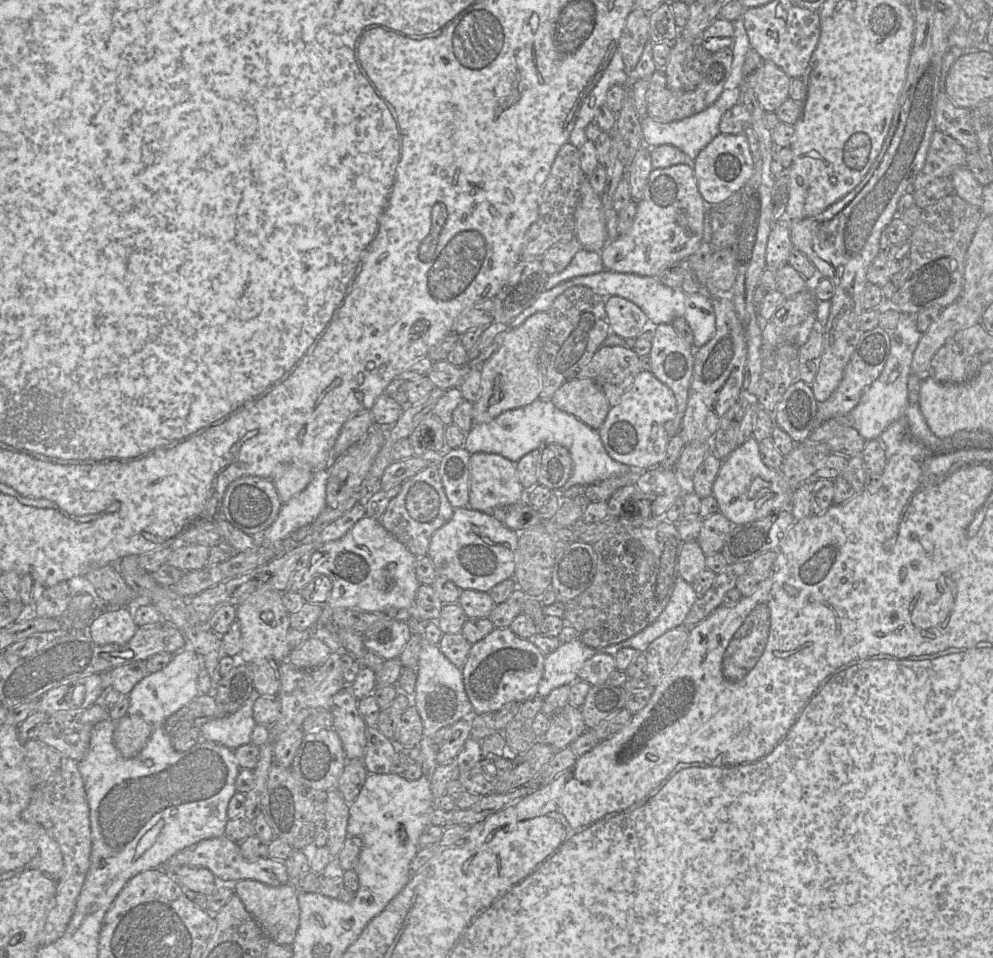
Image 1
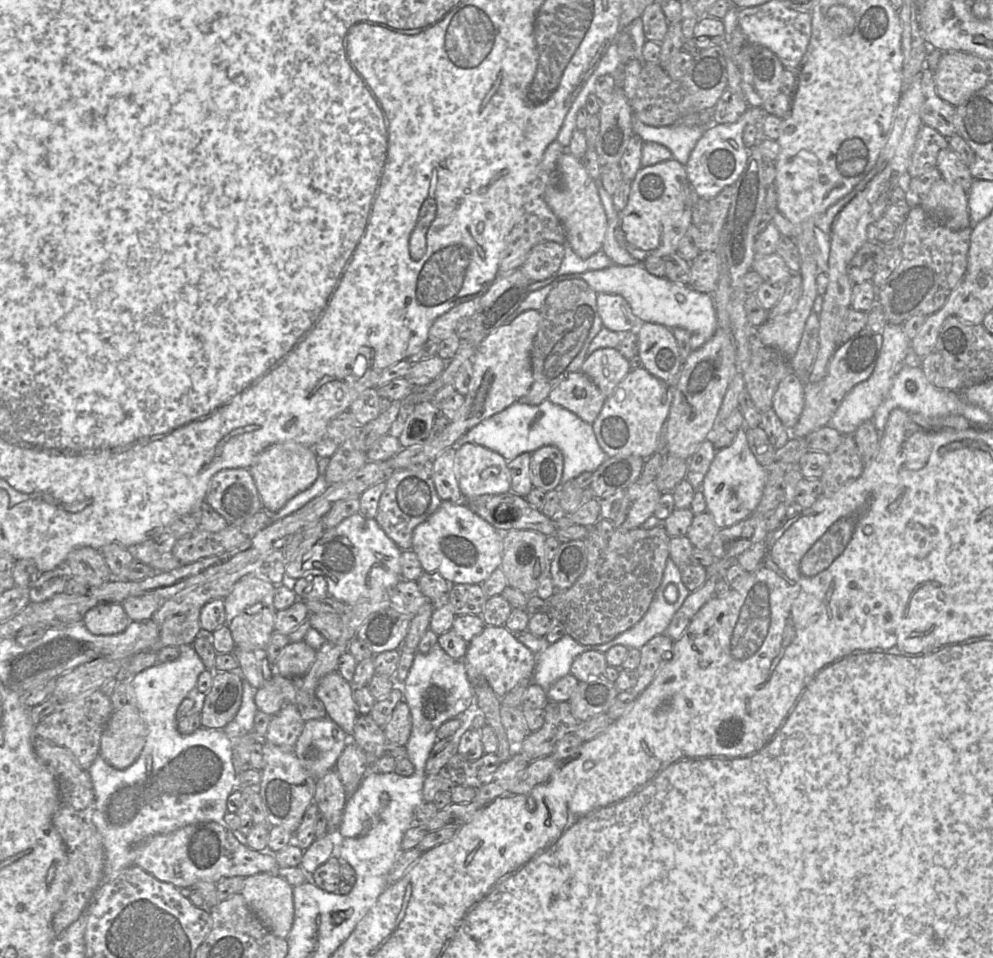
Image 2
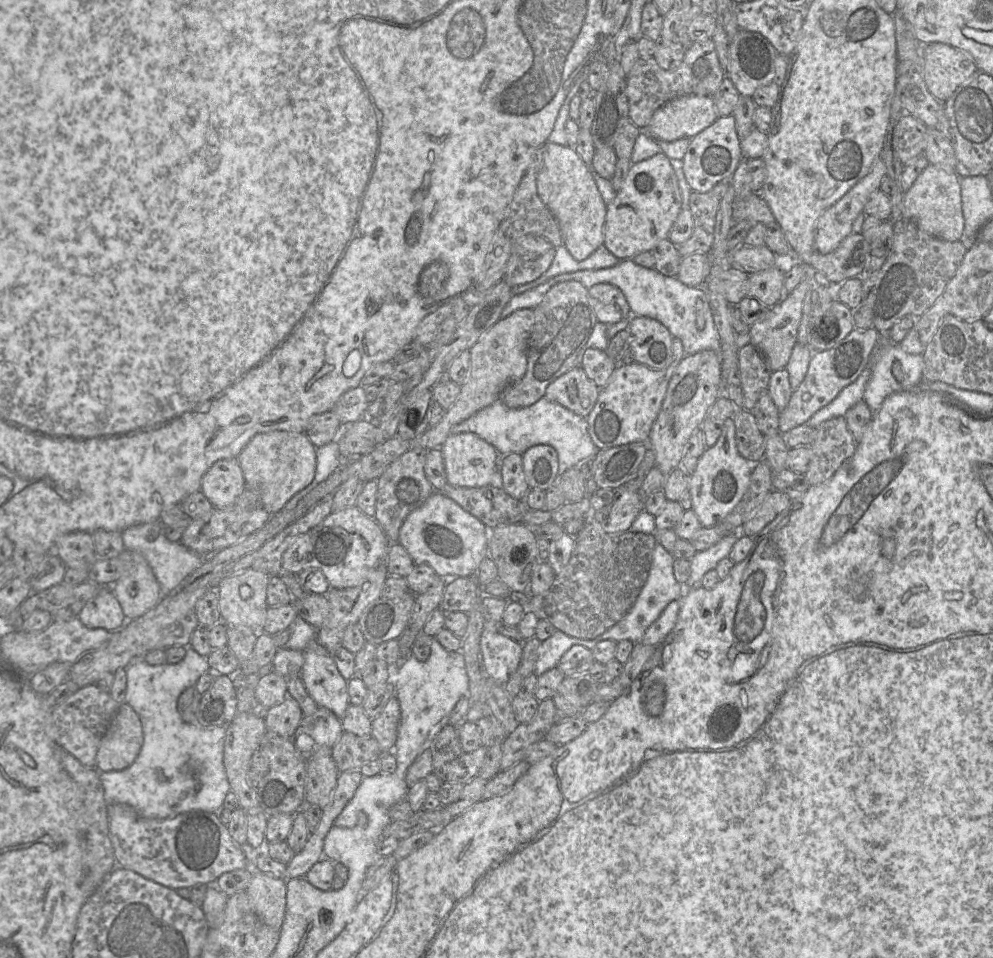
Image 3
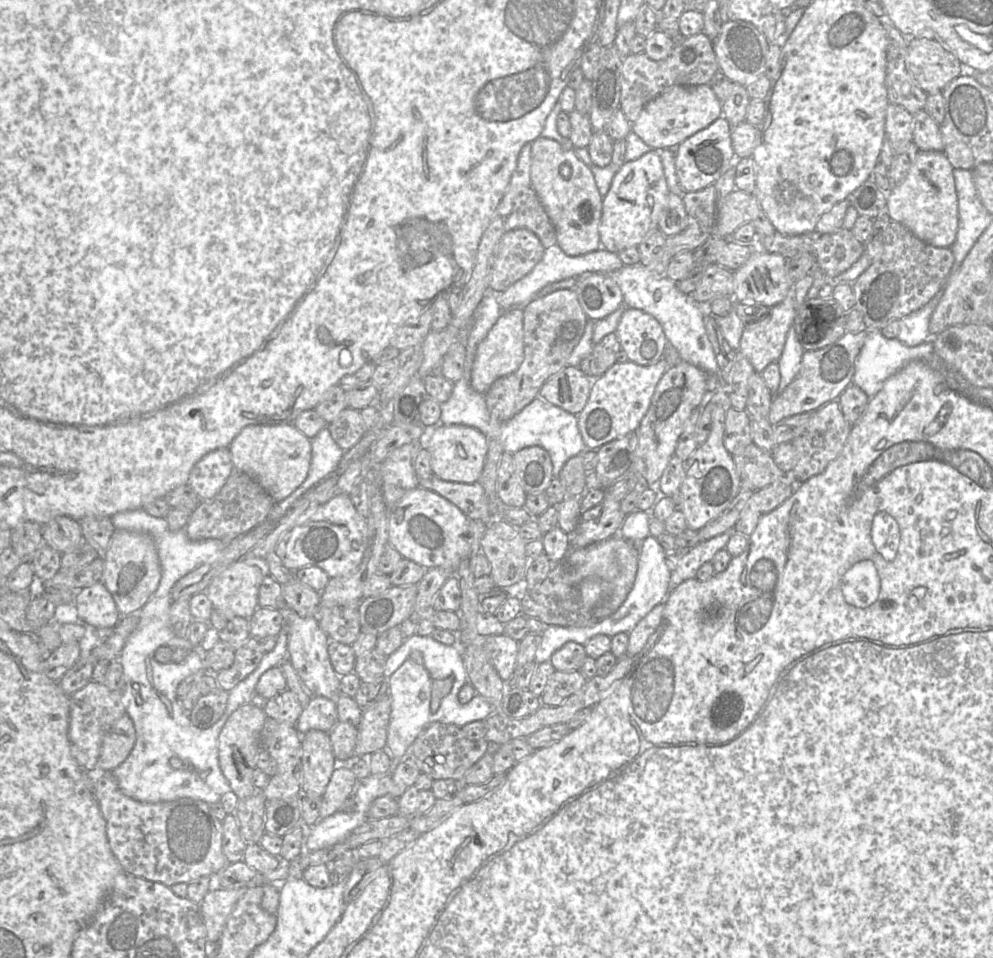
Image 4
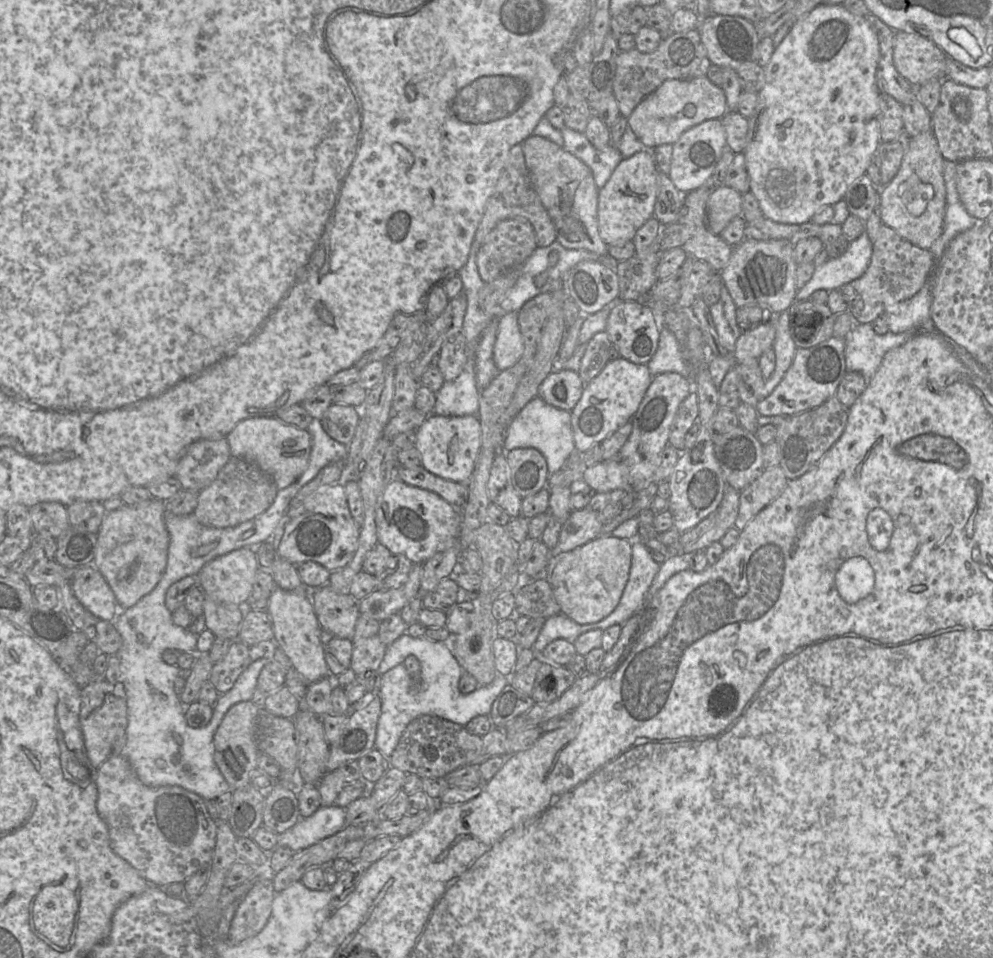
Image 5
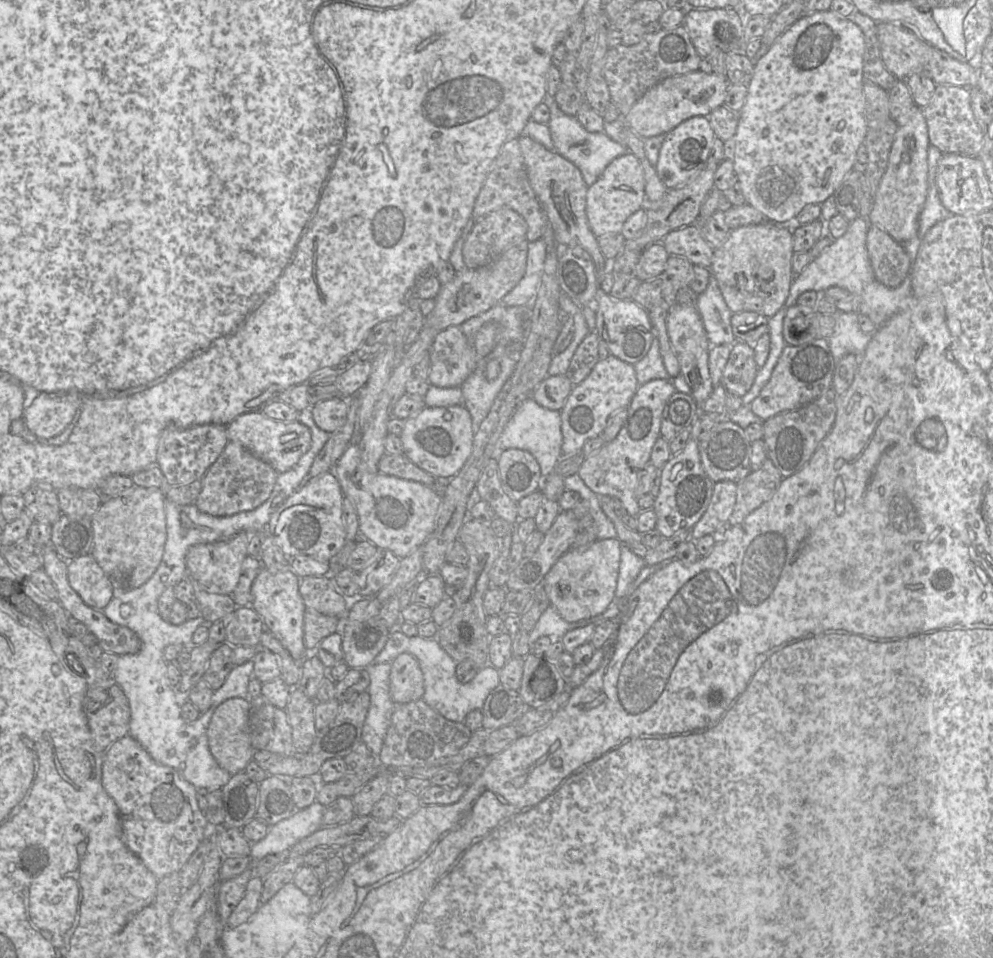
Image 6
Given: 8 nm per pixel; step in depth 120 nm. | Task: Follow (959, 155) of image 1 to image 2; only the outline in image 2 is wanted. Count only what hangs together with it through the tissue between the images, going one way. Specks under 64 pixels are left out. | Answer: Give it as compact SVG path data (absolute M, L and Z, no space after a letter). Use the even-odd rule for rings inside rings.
M923 124L918 132L908 166L910 177L918 177L928 169L936 167L938 153L947 147L949 142L946 137Z

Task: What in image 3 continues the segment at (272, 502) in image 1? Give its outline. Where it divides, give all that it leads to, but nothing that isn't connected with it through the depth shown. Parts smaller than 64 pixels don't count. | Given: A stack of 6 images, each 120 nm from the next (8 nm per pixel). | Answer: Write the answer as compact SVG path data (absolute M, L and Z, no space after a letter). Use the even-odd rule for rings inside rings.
M237 458L215 462L204 474L200 491L216 509L226 509L234 504L246 486Z

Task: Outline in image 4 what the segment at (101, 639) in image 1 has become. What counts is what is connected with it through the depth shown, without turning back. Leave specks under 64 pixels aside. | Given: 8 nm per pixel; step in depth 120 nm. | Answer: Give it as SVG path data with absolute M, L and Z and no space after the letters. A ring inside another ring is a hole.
M102 581L77 591L75 605L85 626L114 628L120 621L114 598Z

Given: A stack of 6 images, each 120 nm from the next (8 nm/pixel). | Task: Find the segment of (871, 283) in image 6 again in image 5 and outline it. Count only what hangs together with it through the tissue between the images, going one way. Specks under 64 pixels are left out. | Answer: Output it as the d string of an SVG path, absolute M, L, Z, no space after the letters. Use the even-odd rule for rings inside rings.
M865 231L856 240L849 242L849 246L843 255L838 258L828 258L823 265L815 267L811 279L801 289L797 290L796 300L806 300L816 290L840 289L849 282L860 278L869 266L872 251L872 242ZM930 278L911 298L893 305L883 316L894 334L907 331L928 331L932 327L930 307L932 303L932 285Z

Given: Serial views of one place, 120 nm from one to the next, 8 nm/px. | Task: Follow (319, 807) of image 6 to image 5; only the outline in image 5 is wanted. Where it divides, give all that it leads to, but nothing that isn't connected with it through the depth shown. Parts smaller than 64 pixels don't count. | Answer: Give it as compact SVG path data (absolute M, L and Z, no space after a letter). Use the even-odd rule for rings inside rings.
M332 805L320 806L320 808L311 816L301 818L293 827L285 832L278 834L278 846L285 846L291 849L294 853L301 851L311 845L314 845L321 840L335 835L346 827L346 809Z

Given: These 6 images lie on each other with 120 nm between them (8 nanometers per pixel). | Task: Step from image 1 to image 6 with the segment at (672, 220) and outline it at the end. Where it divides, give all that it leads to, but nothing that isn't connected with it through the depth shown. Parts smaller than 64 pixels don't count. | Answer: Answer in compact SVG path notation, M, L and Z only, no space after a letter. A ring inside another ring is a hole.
M631 153L614 159L597 181L590 185L586 195L586 215L592 233L598 238L608 233L621 233L624 222L646 203L643 168Z

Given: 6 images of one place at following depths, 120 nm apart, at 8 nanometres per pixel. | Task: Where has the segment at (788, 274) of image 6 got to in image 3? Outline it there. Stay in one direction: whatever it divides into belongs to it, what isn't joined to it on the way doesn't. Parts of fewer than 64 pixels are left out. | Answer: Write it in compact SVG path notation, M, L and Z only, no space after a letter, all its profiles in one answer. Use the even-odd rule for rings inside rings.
M778 267L749 274L746 297L752 297L767 307L772 307L784 297L785 274Z

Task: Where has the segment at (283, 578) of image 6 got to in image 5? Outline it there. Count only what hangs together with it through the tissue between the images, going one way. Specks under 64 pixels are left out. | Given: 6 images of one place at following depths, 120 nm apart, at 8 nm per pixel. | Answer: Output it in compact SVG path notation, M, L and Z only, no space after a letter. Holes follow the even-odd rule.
M276 586L269 598L267 612L273 623L273 640L307 685L331 675L324 655L324 633L309 599L308 588L288 591Z

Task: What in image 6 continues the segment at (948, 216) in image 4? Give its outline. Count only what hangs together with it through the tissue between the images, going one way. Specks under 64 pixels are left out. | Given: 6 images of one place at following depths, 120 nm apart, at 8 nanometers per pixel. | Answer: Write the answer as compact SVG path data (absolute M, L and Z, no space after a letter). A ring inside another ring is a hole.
M914 105L910 119L898 127L892 144L888 165L876 192L869 223L879 226L897 242L904 243L918 236L919 216L928 191L928 126L922 108Z

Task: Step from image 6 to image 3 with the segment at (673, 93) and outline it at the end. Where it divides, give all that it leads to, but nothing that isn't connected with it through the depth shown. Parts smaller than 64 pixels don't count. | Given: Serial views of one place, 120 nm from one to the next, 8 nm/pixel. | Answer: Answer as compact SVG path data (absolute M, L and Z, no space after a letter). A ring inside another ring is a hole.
M684 95L659 107L646 132L655 140L667 142L693 138L718 118L712 97Z

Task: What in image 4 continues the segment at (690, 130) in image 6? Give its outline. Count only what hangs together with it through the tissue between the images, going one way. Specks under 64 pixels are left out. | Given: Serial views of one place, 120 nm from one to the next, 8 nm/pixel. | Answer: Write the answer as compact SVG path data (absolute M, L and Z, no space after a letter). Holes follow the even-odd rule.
M723 114L708 127L696 132L678 145L676 173L679 184L685 192L706 188L724 173L733 163L735 153L731 141L731 128Z

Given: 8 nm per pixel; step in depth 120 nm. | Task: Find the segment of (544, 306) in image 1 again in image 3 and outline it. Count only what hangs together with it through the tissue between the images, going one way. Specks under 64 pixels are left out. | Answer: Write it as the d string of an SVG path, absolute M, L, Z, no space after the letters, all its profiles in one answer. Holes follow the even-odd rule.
M632 259L621 260L610 268L579 270L557 275L547 282L521 294L514 294L503 309L501 319L520 309L534 309L543 300L546 293L557 283L578 281L587 289L598 283L609 283L618 287L624 294L633 315L646 316L661 322L674 338L682 342L685 355L704 350L712 350L720 355L720 336L715 327L707 291L700 287L687 286L677 277L665 276L657 270L642 267ZM696 310L704 314L705 326L699 330L696 326Z

